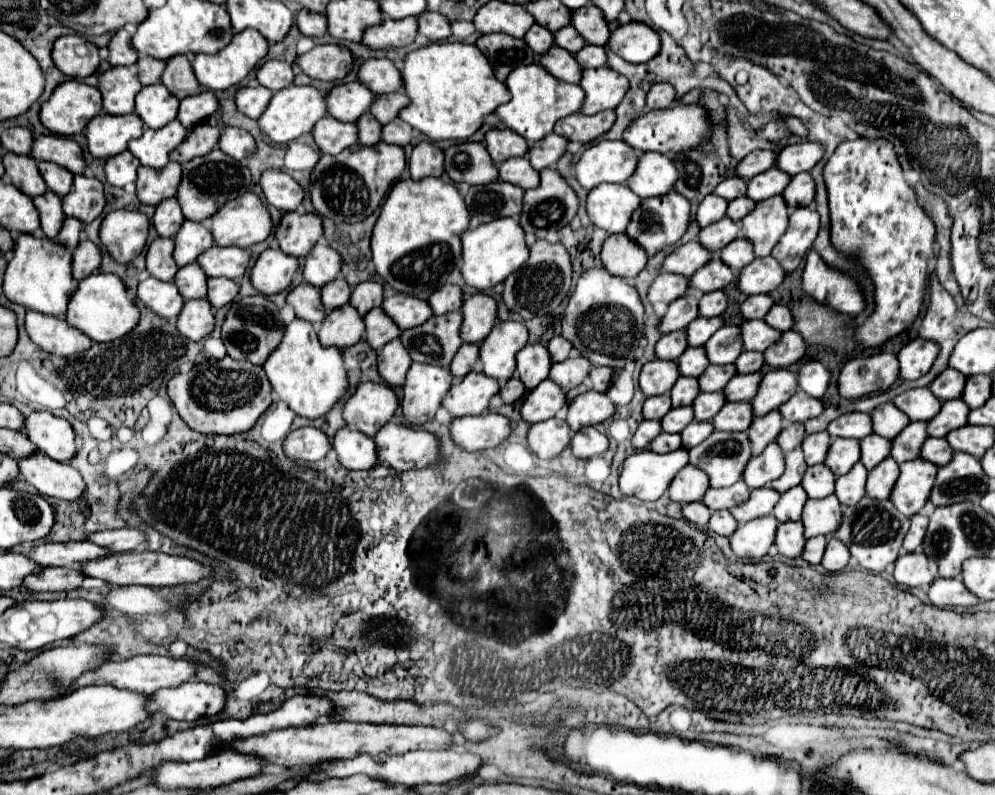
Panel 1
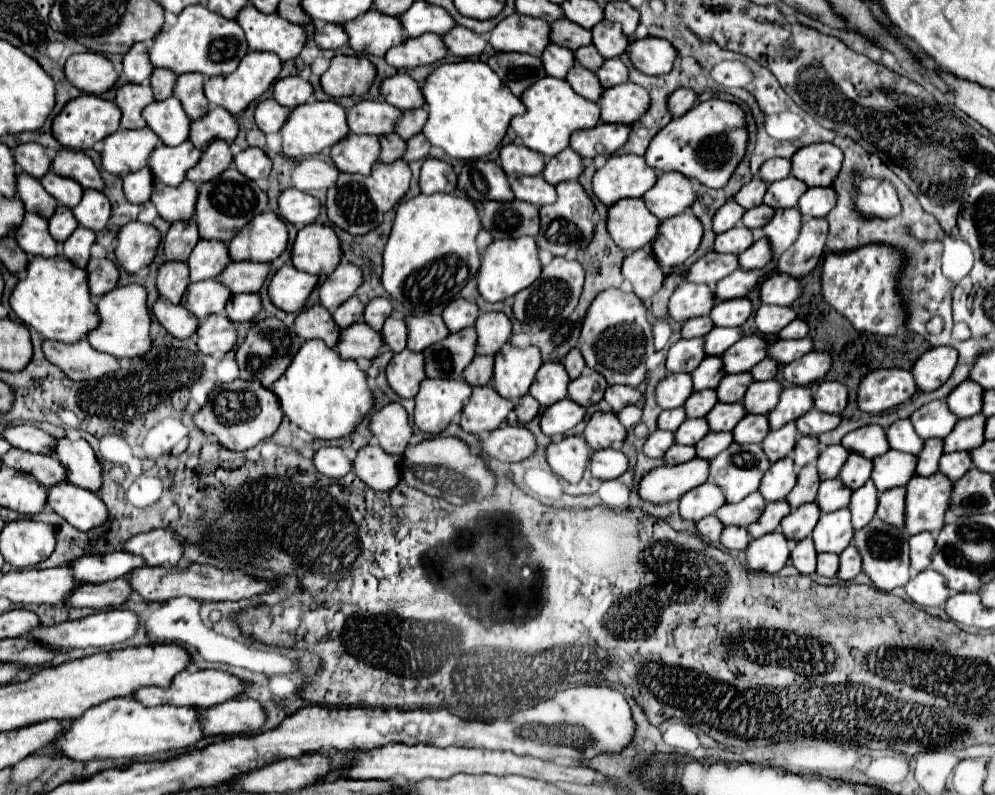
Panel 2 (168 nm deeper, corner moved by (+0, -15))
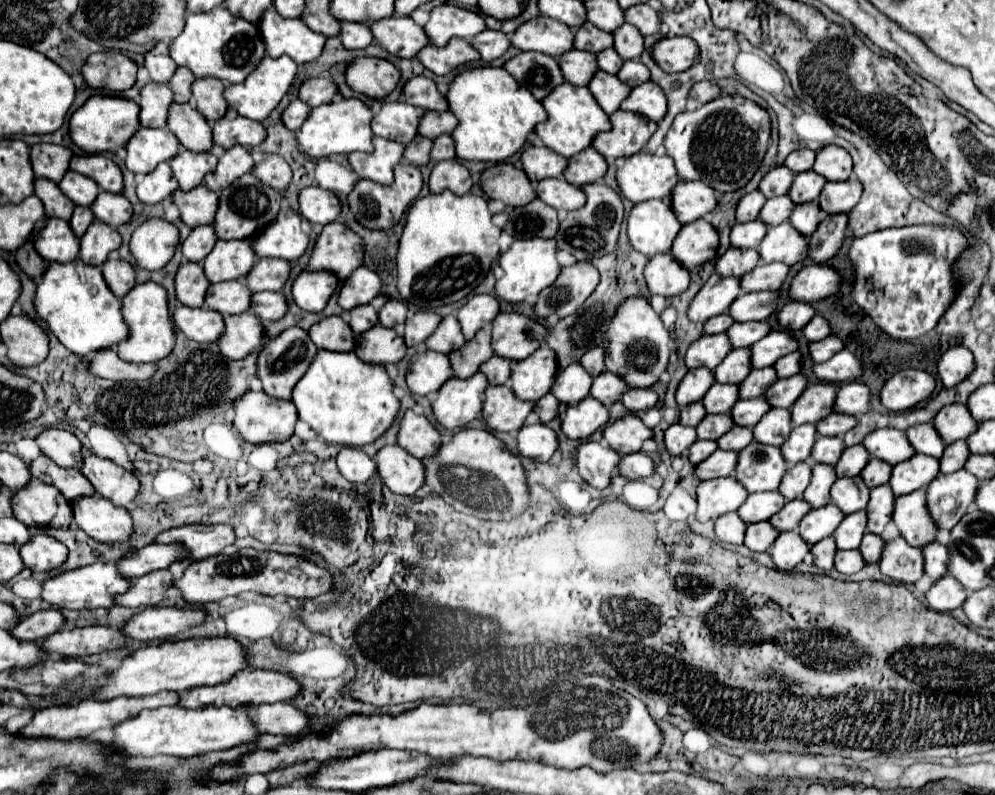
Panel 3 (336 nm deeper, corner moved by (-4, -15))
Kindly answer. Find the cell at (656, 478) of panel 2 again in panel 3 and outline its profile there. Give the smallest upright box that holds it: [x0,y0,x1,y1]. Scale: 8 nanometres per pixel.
[699,450,737,480]

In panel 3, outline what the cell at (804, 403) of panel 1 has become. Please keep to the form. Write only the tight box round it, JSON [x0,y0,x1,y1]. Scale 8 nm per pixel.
[817,412,857,436]

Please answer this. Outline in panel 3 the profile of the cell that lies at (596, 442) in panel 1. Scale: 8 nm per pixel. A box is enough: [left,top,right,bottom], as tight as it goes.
[619,452,655,480]

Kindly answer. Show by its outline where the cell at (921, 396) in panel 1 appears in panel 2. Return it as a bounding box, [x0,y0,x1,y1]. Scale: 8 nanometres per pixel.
[909,400,957,438]

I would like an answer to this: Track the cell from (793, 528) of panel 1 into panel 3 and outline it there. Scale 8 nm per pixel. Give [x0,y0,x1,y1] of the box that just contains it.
[811,538,835,570]

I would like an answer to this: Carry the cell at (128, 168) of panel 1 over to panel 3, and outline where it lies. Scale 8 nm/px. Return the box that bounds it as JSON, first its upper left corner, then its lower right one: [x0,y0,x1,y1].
[137,162,179,204]

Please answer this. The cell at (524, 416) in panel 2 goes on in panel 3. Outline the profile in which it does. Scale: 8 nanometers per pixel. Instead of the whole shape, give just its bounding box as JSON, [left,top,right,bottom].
[535,394,559,424]

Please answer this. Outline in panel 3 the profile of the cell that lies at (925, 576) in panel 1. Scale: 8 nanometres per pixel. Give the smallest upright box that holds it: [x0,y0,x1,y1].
[925,574,967,612]

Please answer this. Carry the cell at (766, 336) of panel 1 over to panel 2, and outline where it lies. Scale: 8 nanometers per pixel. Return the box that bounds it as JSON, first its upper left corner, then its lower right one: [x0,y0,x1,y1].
[767,340,811,364]

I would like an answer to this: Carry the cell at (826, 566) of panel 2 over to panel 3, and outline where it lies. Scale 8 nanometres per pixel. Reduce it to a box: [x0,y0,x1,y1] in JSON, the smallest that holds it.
[835,550,867,574]

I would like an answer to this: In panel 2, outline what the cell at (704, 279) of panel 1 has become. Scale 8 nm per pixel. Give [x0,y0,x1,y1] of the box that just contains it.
[715,262,775,300]

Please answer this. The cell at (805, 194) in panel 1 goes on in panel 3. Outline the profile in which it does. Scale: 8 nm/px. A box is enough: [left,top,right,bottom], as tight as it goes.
[819,180,863,214]

